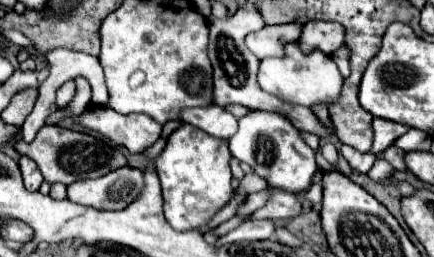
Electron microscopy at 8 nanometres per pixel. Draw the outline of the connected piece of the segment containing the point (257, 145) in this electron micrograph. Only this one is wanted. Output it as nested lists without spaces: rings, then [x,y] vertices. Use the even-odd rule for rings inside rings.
[[[251,110],[243,118],[239,118],[239,130],[229,138],[231,154],[247,162],[255,174],[263,176],[269,186],[285,190],[285,192],[299,192],[309,188],[311,176],[317,170],[315,152],[305,144],[301,132],[279,112],[267,110]]]

